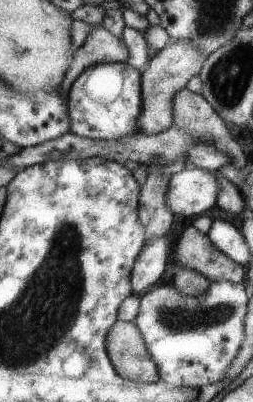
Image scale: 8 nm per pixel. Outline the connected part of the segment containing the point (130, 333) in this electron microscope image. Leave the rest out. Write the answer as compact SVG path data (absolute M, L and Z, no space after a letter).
M116 320L106 332L105 348L117 373L127 380L151 384L160 379L157 364L145 348L145 340L133 321Z

